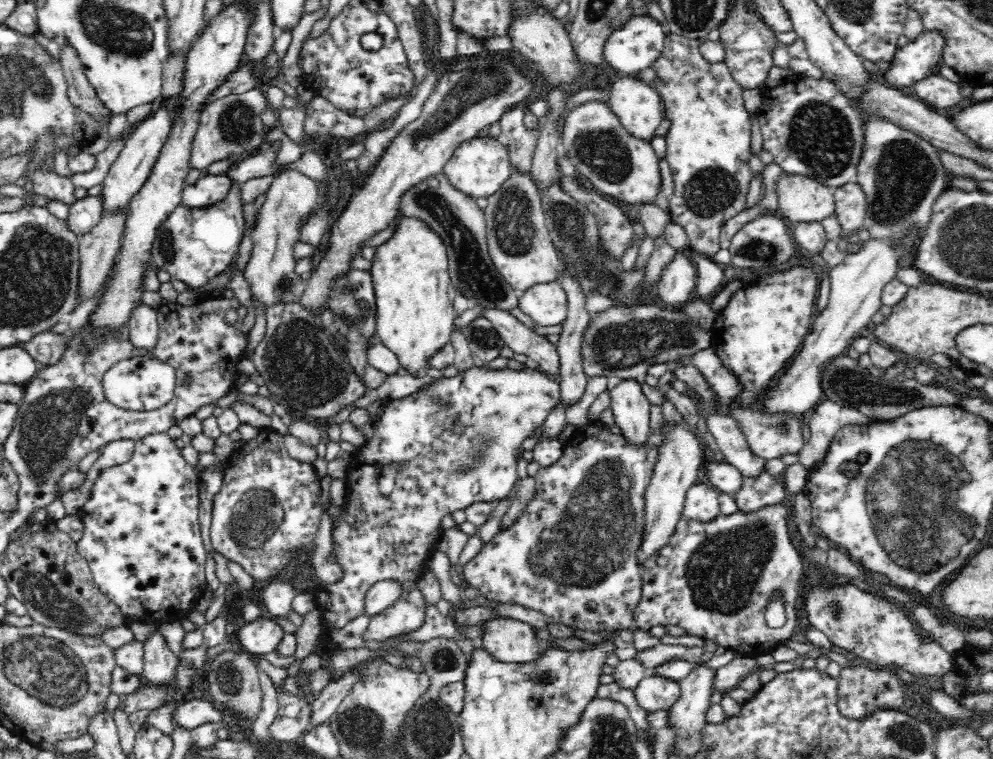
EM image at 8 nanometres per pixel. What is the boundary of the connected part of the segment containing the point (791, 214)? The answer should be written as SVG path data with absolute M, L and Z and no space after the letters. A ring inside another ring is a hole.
M784 175L778 183L778 196L780 210L778 215L788 217L792 223L796 222L822 222L832 218L836 212L836 199L833 188L805 176Z

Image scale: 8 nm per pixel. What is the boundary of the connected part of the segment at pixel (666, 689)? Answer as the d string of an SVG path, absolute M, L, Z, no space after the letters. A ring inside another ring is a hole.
M650 673L634 690L638 704L650 712L670 710L682 696L679 683Z

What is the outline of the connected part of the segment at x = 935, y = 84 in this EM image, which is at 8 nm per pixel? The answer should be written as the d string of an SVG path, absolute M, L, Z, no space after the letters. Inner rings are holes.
M931 74L913 86L919 100L934 110L953 108L965 99L958 83L938 75Z

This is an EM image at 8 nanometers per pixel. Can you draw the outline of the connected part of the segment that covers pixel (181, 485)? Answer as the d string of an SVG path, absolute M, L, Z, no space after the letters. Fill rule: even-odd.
M168 433L149 434L140 440L135 441L135 451L132 458L123 465L107 468L100 473L96 479L94 494L92 498L77 512L81 518L85 529L82 538L77 542L77 549L80 556L88 560L94 574L96 586L102 593L106 594L110 600L114 601L120 611L127 619L135 617L149 616L158 622L173 621L175 614L186 612L192 609L192 601L197 598L207 588L206 582L206 559L208 554L204 549L204 539L200 530L200 479L199 473L186 462L182 457L181 449Z

